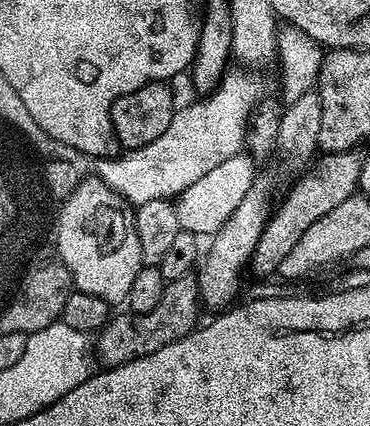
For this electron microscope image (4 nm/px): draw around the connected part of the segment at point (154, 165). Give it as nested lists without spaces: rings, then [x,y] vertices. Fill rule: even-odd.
[[[228,71],[212,91],[192,104],[176,107],[165,134],[149,146],[130,149],[118,158],[107,158],[97,169],[100,180],[118,192],[128,204],[138,206],[154,200],[177,198],[197,178],[209,174],[221,162],[244,151],[247,129],[257,107],[255,84],[243,72]]]

